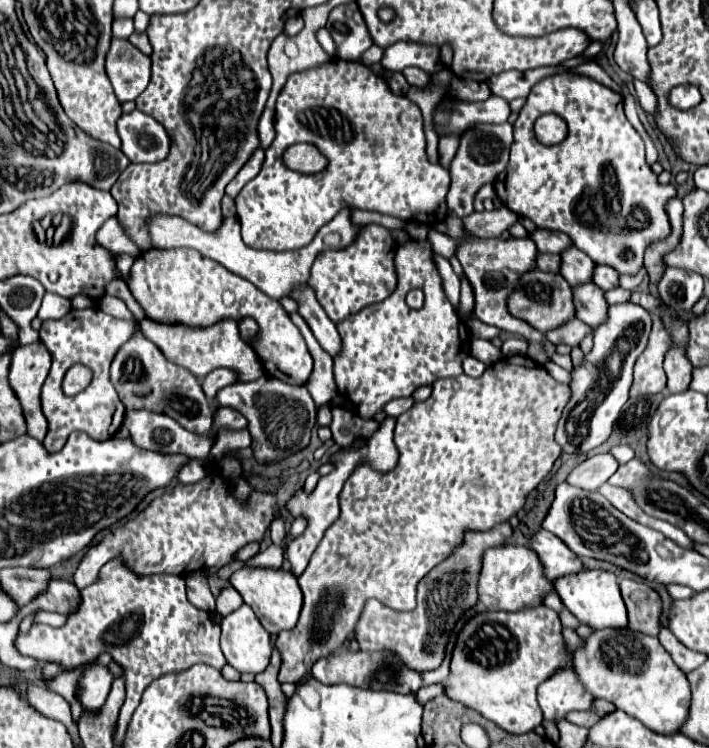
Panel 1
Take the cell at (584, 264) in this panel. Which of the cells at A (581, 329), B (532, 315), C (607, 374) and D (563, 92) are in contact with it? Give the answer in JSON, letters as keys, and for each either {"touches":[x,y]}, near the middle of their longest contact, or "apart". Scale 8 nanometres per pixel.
{"A":"apart","B":{"touches":[566,280]},"C":"apart","D":{"touches":[585,253]}}

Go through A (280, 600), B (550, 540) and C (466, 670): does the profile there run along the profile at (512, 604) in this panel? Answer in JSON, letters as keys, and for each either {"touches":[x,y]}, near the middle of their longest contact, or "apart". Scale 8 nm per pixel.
{"A":"apart","B":{"touches":[541,563]},"C":{"touches":[518,609]}}

